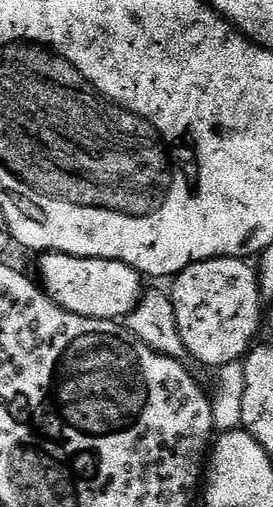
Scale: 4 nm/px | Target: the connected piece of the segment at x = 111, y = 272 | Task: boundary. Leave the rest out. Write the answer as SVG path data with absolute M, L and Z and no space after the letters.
M55 251L39 254L37 259L39 275L37 278L40 280L42 290L55 305L68 313L76 313L89 319L122 321L133 313L142 299L143 276L126 263L96 257L76 257Z

